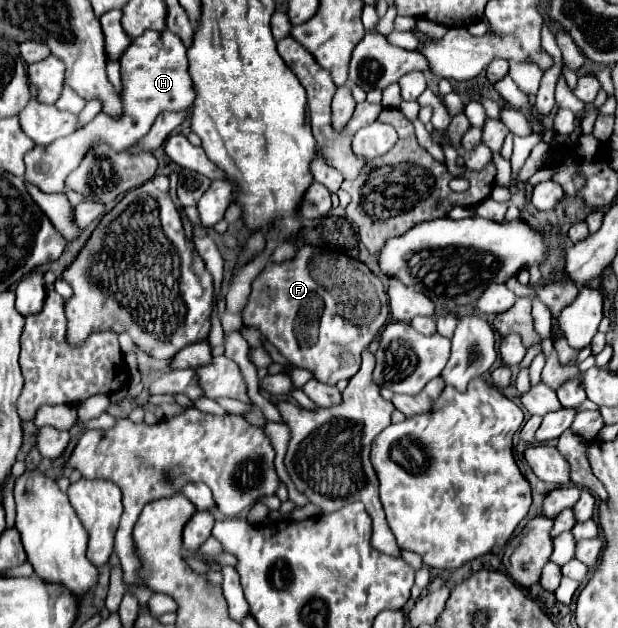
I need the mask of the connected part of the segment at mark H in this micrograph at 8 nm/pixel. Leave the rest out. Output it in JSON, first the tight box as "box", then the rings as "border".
{"box":[24,30,194,192],"border":[[[146,30],[146,34],[132,40],[128,50],[120,56],[120,72],[122,72],[122,112],[120,116],[110,116],[100,112],[90,124],[82,130],[52,142],[50,146],[34,146],[26,156],[26,174],[24,180],[38,186],[42,192],[62,192],[66,176],[78,168],[80,160],[88,154],[90,148],[106,144],[112,150],[126,150],[136,144],[142,136],[148,134],[150,126],[158,118],[158,114],[170,112],[186,112],[194,102],[194,88],[188,74],[186,62],[186,46],[176,34],[170,30]]]}

